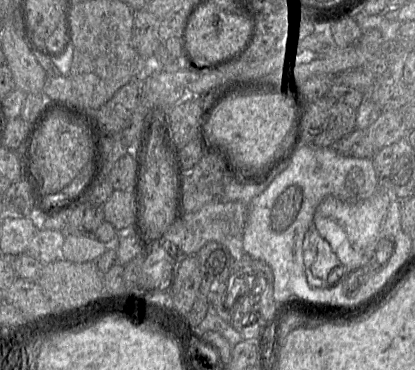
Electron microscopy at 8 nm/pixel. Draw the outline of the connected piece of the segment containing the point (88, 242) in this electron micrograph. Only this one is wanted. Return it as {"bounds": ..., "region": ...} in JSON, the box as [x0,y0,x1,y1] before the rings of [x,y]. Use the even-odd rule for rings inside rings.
{"bounds":[61,234,114,263],"region":[[[65,234],[61,258],[76,263],[94,262],[107,250],[108,245],[114,244],[103,244],[94,237]]]}

